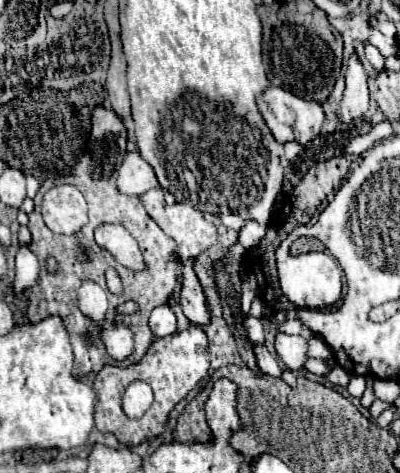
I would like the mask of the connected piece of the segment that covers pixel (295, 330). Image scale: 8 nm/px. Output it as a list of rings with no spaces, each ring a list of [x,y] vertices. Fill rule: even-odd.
[[[286,319],[284,323],[278,323],[278,331],[288,333],[288,335],[302,335],[302,337],[310,337],[312,335],[308,329],[304,329],[300,325],[300,321],[290,321],[290,319]]]

